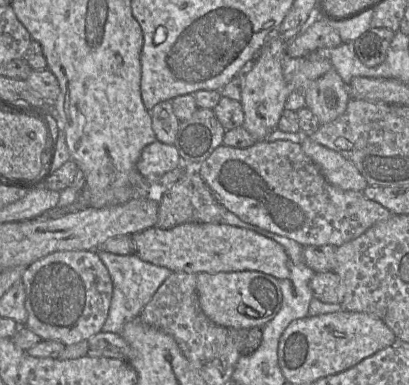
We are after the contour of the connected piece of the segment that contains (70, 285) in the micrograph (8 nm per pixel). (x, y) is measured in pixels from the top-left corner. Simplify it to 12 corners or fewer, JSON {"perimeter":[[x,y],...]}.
{"perimeter":[[96,250],[30,264],[25,326],[67,346],[102,330],[113,284]]}

